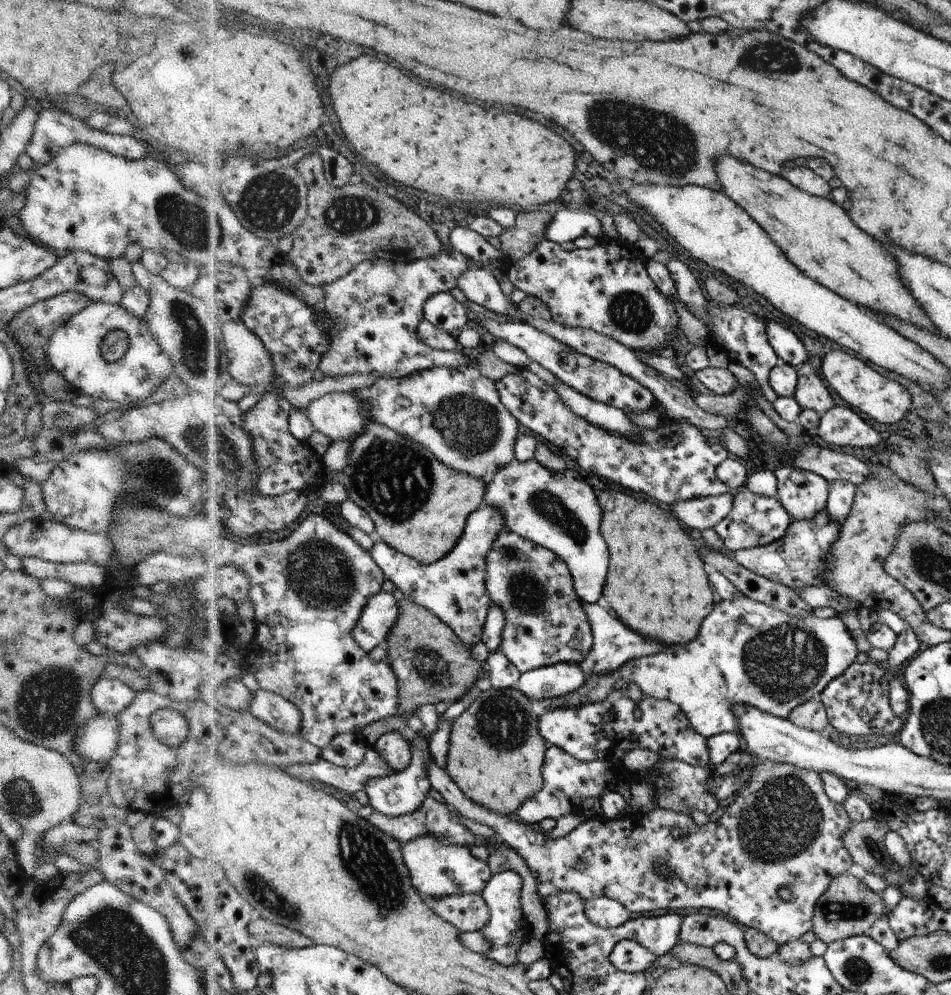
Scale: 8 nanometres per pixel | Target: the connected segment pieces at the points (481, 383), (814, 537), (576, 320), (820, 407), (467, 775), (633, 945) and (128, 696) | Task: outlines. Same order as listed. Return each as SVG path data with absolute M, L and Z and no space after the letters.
M469 365L457 368L439 367L406 377L380 377L370 389L374 423L388 426L402 436L422 444L456 472L475 477L487 486L494 478L499 477L501 470L515 463L520 424L516 422L514 414L504 408L494 382L482 376L476 368Z
M825 509L813 520L792 520L784 536L770 545L747 550L741 549L729 554L737 564L749 569L752 573L770 581L781 583L790 589L796 590L809 585L824 585L823 572L825 567L822 561L831 551L831 545L839 536L839 526L829 520Z
M545 238L534 253L516 261L506 262L503 269L514 288L546 303L555 322L568 327L594 330L634 352L654 350L678 326L678 314L674 310L673 302L659 292L658 286L647 272L645 259L633 244L610 242L602 238L593 248L564 251L560 245Z
M808 363L797 369L797 388L793 398L801 410L814 410L820 417L834 406L824 382Z
M484 686L468 706L455 721L447 772L471 802L495 814L516 816L523 804L543 788L542 764L546 763L547 742L539 734L539 717L532 710L532 702L515 687L495 690Z
M624 940L612 952L611 960L624 973L640 973L652 968L657 956L638 942Z
M103 676L92 688L91 696L95 708L101 713L119 714L134 701L137 694L120 680Z

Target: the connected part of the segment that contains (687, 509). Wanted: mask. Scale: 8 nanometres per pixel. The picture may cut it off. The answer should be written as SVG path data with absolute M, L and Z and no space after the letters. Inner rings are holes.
M725 493L719 496L682 500L668 508L671 508L677 520L698 533L721 522L730 513L732 506L733 494Z

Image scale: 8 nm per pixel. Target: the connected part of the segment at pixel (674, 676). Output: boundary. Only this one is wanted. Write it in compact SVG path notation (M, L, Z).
M739 595L717 604L691 643L666 646L658 653L630 660L616 674L620 686L627 687L634 682L644 697L678 705L696 732L710 739L721 733L739 732L740 720L733 711L739 705L789 719L797 707L818 698L832 680L857 662L858 654L858 646L839 615L828 619L820 619L813 614L792 617L771 605Z

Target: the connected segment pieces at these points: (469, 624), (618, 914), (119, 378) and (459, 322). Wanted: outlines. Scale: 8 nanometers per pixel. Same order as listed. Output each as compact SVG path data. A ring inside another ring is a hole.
M483 504L467 520L462 538L454 551L432 565L424 565L381 540L378 540L372 554L376 563L384 570L387 579L392 581L407 599L435 613L456 632L456 637L464 647L473 648L481 642L487 613L492 604L486 588L486 559L499 533L506 529L503 520L504 517L497 512L497 509Z
M592 897L585 902L585 912L593 923L603 928L620 927L631 915L620 901L610 897Z
M92 301L87 308L75 313L59 328L54 329L43 350L51 368L64 376L76 394L90 396L100 401L113 401L122 405L134 405L149 398L173 372L173 363L156 343L147 322L144 319L135 318L120 304ZM116 330L124 331L128 335L130 343L126 354L120 360L110 363L106 362L101 354L101 343L106 335Z
M450 292L441 293L428 300L425 319L432 322L437 328L456 336L456 332L462 330L468 322L466 309L456 301Z

